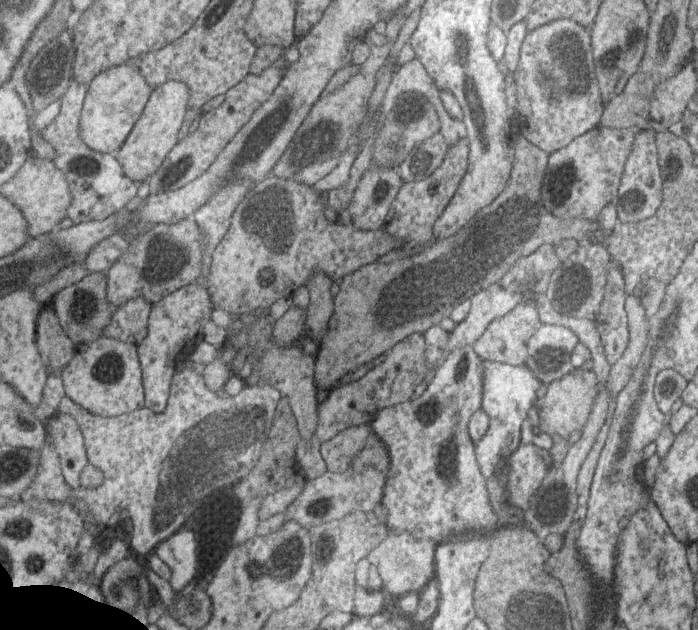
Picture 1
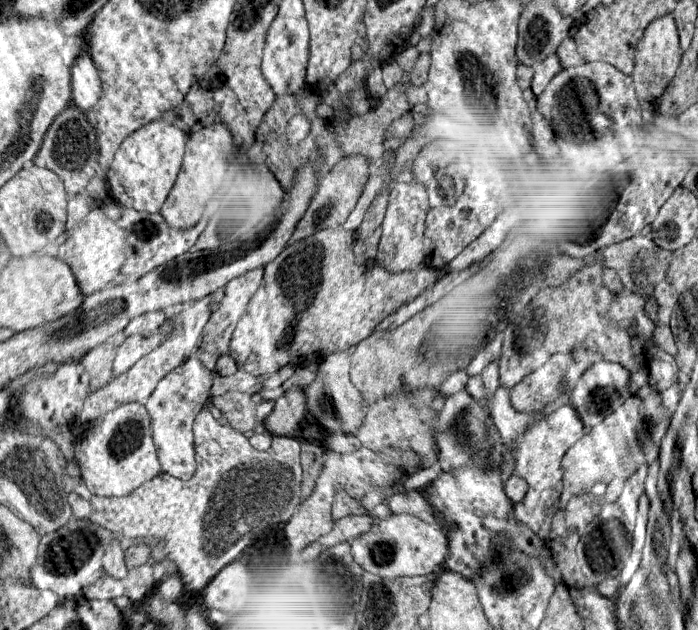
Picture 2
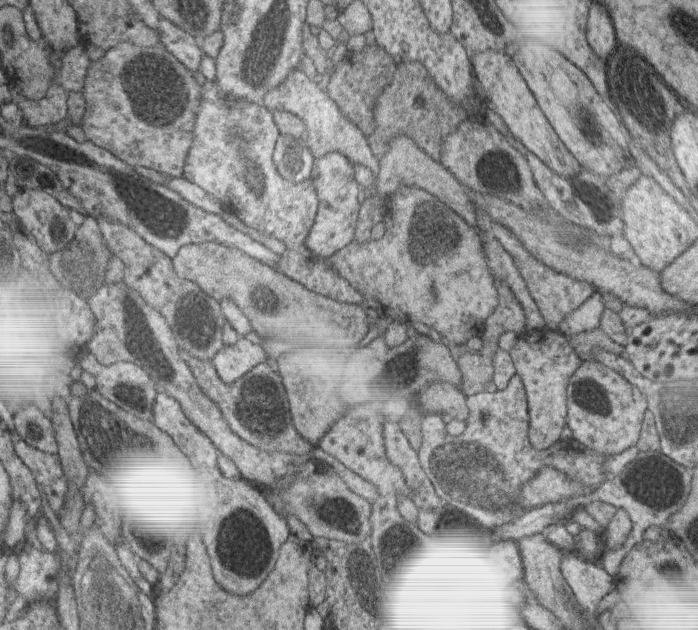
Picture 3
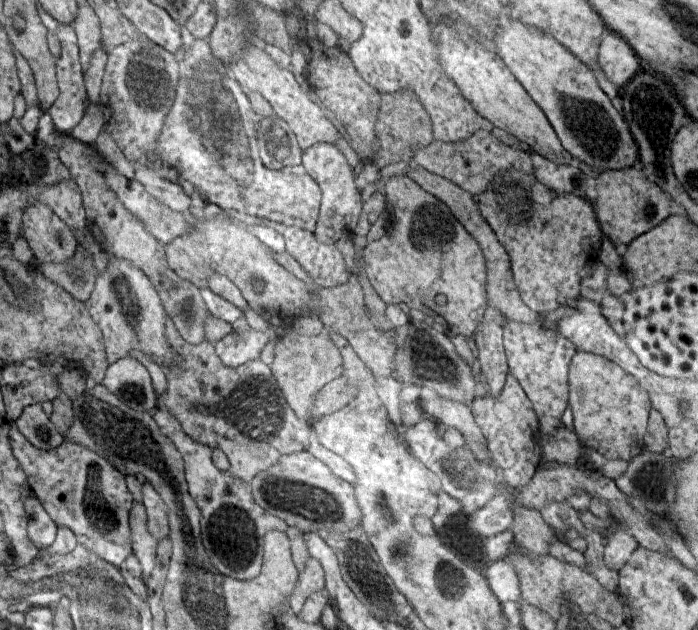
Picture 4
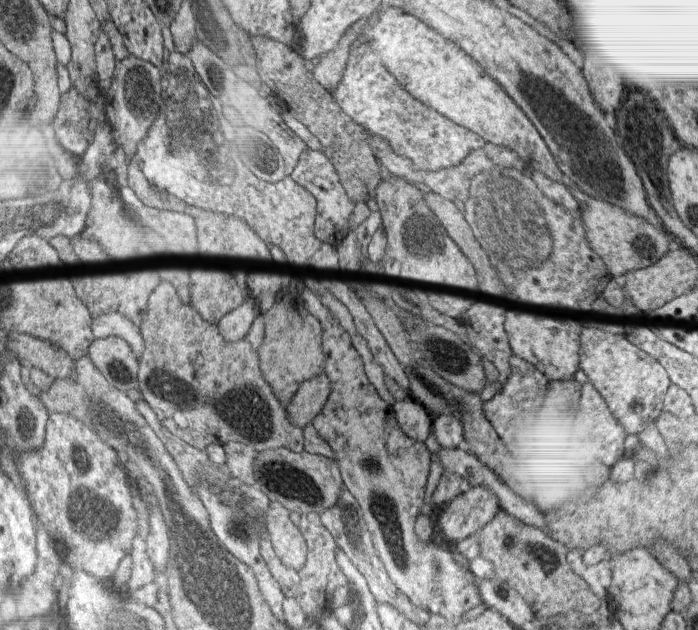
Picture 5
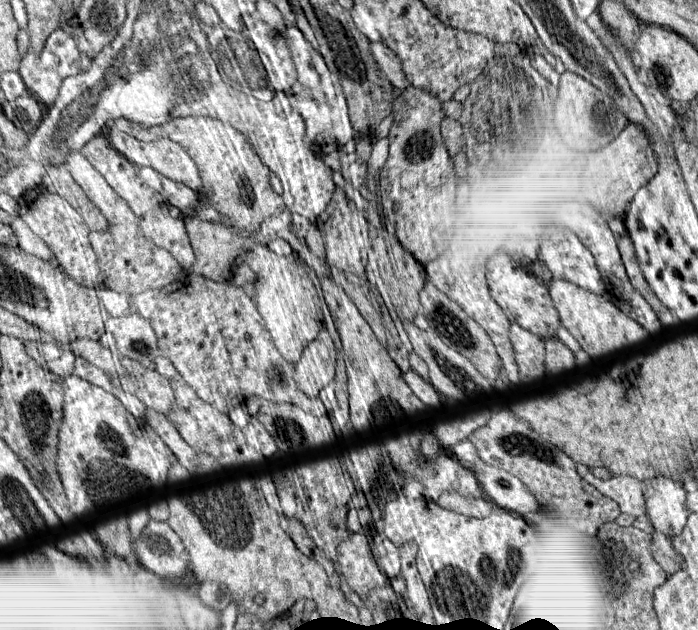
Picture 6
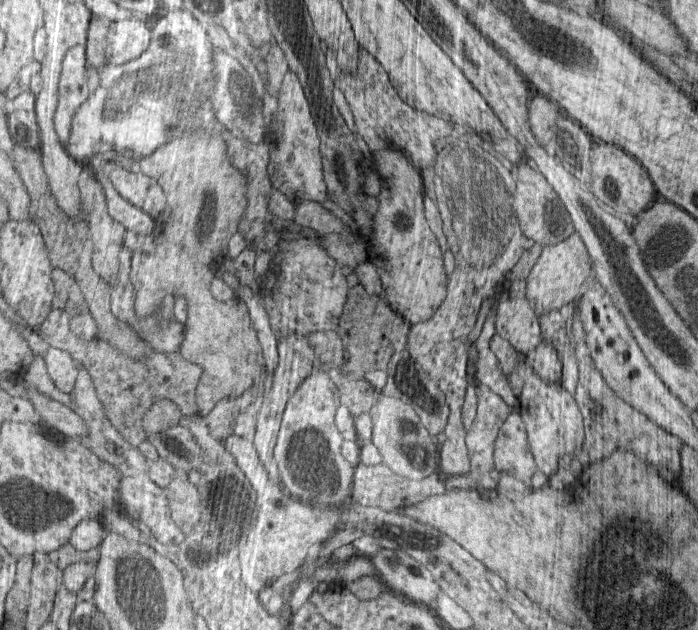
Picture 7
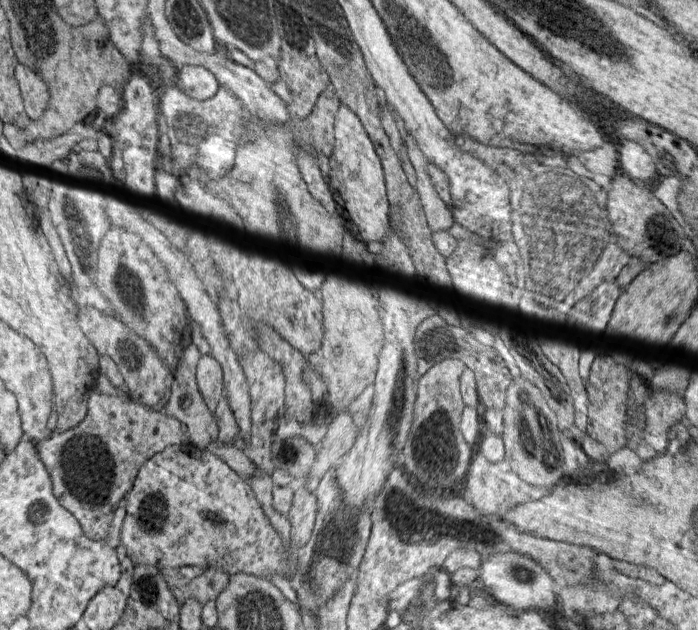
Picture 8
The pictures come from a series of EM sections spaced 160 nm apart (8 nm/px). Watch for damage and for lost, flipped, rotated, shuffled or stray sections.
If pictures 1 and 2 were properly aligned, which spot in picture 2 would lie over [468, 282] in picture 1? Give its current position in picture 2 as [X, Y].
[489, 331]

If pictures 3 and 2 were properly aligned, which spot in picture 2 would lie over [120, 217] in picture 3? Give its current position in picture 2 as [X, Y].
[615, 223]

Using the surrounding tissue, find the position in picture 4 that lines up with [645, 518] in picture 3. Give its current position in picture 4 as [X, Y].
[648, 521]

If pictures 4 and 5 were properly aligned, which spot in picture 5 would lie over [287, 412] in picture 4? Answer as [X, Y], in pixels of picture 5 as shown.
[284, 408]

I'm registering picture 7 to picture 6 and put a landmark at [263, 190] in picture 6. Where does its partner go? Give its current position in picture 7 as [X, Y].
[220, 245]

